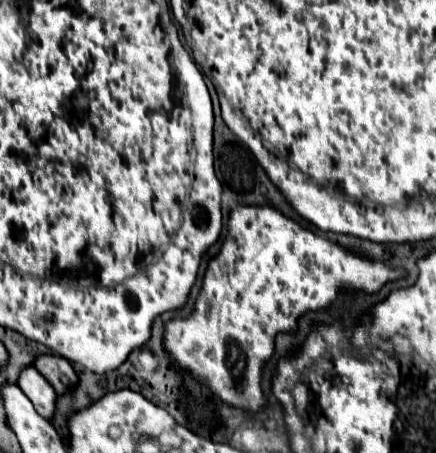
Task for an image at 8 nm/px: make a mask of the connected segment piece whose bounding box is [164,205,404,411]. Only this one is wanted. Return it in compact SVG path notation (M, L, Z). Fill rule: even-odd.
M240 205L240 209L232 209L230 233L222 243L222 251L208 263L204 285L196 299L192 317L172 319L166 323L164 347L170 353L172 361L176 361L176 365L188 369L198 381L208 383L216 397L236 407L258 411L266 403L266 397L260 389L262 365L274 351L276 333L294 331L296 321L302 313L328 307L336 299L336 291L342 287L376 293L386 281L394 281L402 275L404 271L400 269L390 269L378 261L352 255L340 245L314 235L270 205Z

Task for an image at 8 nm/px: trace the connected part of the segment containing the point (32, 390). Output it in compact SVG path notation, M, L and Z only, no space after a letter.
M34 367L24 369L24 373L20 375L20 381L18 381L18 387L36 405L36 411L42 417L46 417L46 419L52 419L54 417L58 395L52 389L52 385Z

